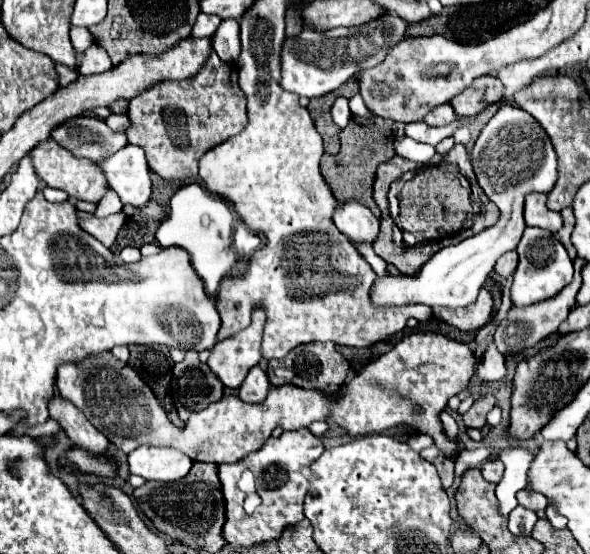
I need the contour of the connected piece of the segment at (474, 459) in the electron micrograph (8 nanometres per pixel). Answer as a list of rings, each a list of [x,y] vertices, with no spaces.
[[[480,445],[475,450],[463,450],[455,462],[454,474],[456,477],[463,475],[469,468],[480,468],[481,465],[492,455],[493,448],[489,445]]]

